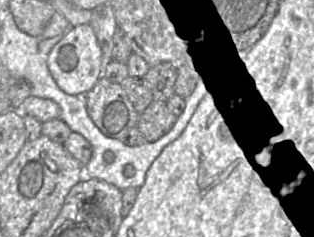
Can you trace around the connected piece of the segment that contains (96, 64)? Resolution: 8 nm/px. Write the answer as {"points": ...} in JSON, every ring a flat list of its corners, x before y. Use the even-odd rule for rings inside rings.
{"points":[[90,24,70,27,47,56,49,71,62,91,85,96,103,75,103,54]]}

